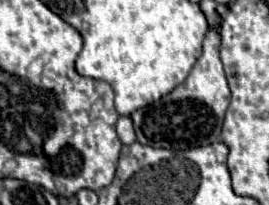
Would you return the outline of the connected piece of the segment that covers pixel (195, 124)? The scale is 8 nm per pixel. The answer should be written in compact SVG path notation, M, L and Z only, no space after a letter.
M209 30L203 42L203 54L199 56L187 80L179 84L173 92L163 96L159 102L153 102L133 112L131 120L135 126L137 142L153 148L187 150L219 142L217 124L223 120L227 106L229 106L229 86L219 58L219 32Z

